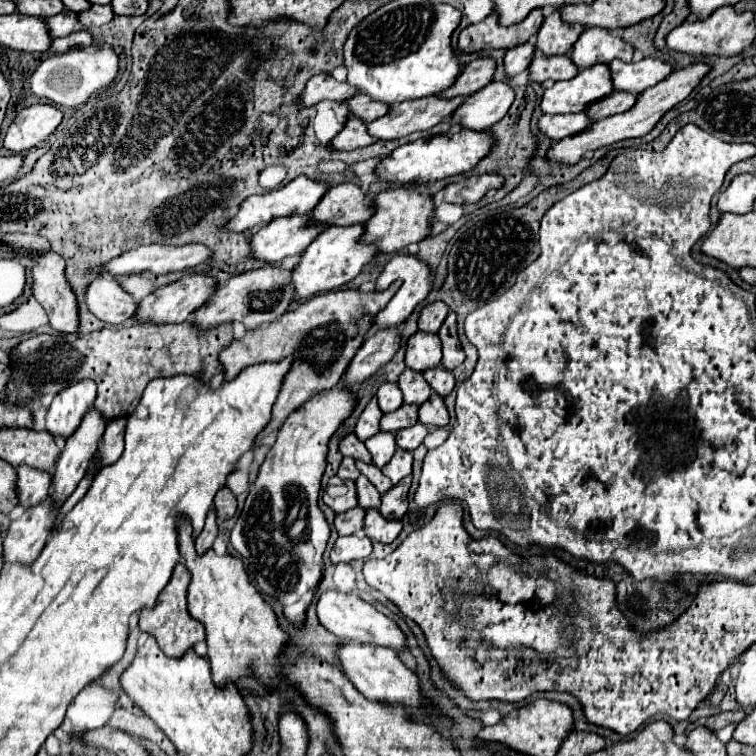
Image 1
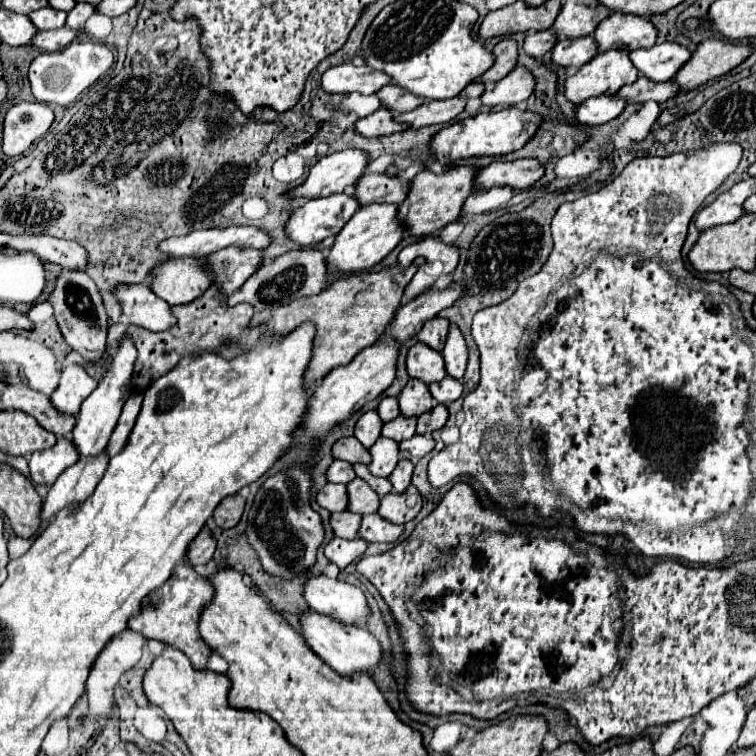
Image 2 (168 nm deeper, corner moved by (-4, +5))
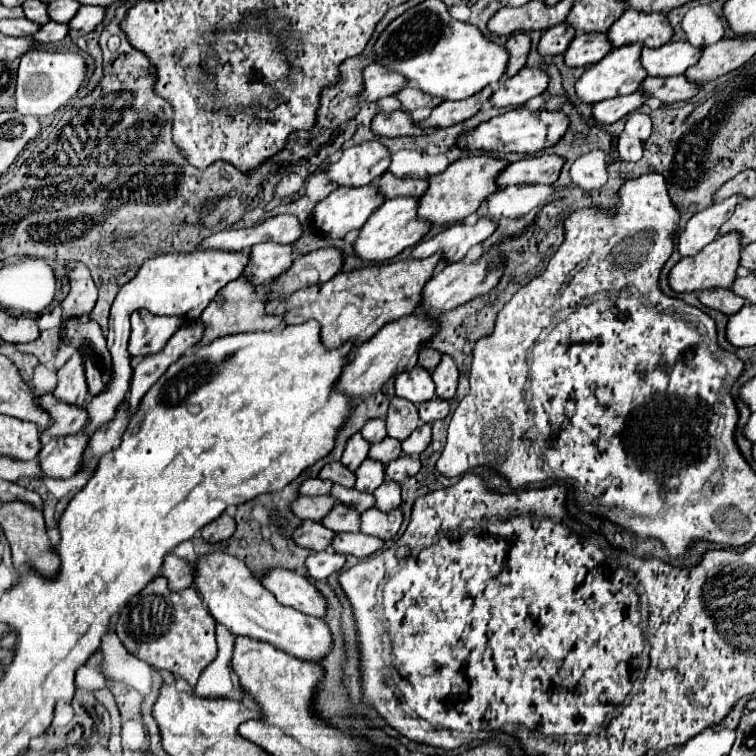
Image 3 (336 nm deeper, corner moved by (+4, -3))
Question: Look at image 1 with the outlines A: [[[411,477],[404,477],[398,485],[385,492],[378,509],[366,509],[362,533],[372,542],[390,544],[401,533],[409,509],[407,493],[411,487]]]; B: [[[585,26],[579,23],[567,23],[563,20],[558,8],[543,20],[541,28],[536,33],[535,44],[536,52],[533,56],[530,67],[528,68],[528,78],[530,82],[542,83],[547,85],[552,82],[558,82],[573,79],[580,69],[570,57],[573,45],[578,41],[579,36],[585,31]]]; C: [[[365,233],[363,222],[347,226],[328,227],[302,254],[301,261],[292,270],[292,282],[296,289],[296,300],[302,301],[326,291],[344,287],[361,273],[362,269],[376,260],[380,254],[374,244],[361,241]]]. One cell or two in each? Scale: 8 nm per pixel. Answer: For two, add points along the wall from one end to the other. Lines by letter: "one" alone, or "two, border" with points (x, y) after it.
A: two, border (377, 510), (387, 519), (400, 519), (402, 521)
B: two, border (536, 50), (538, 49), (546, 55), (563, 53), (568, 55)
C: one

